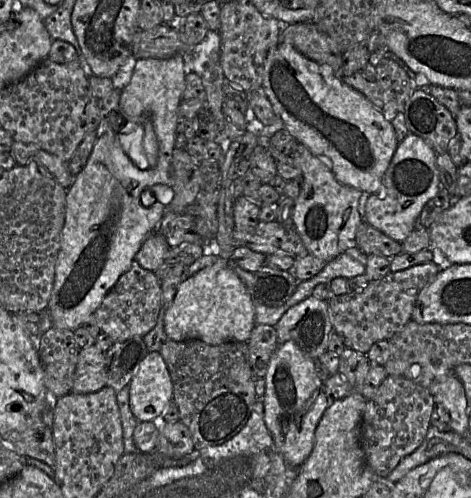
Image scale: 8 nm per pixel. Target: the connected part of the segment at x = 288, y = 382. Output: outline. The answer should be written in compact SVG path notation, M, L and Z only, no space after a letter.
M292 340L277 346L264 380L265 424L287 463L299 468L312 452L316 428L330 404L323 390L323 382L316 373L314 360Z

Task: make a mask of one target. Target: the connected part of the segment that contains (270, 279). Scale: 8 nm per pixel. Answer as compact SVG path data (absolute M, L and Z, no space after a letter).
M264 264L257 272L252 272L255 276L254 298L260 303L269 307L284 305L296 290L298 280L291 271L285 271L270 267Z

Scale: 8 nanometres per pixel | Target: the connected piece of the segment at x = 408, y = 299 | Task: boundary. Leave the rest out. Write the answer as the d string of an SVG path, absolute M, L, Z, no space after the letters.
M432 261L407 269L389 272L384 277L370 281L365 287L349 290L340 296L331 296L328 302L329 318L347 348L366 354L372 344L389 340L410 320L419 292L441 269Z

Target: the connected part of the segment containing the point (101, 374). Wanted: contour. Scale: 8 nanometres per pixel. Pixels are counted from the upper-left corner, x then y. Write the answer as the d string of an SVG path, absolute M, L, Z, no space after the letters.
M95 343L81 348L71 392L89 394L98 392L105 386L108 387L106 353Z

